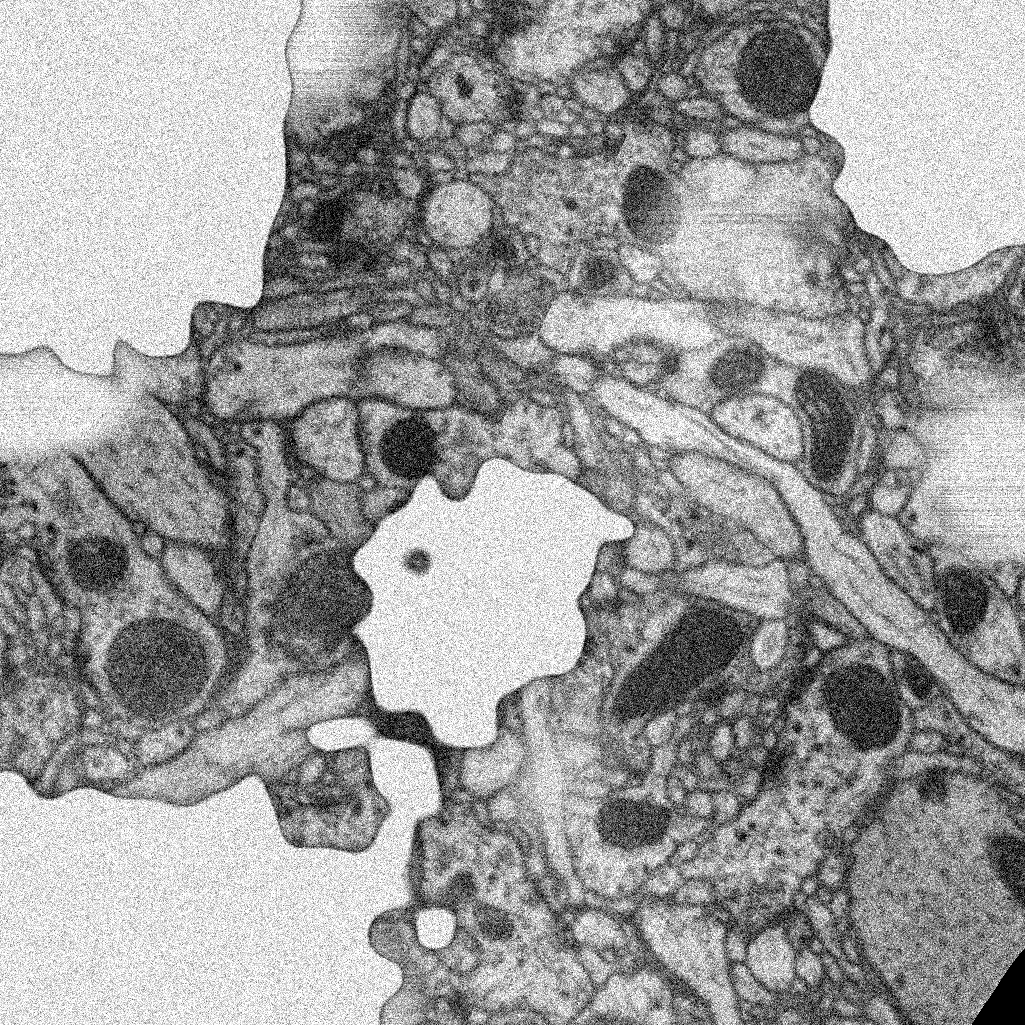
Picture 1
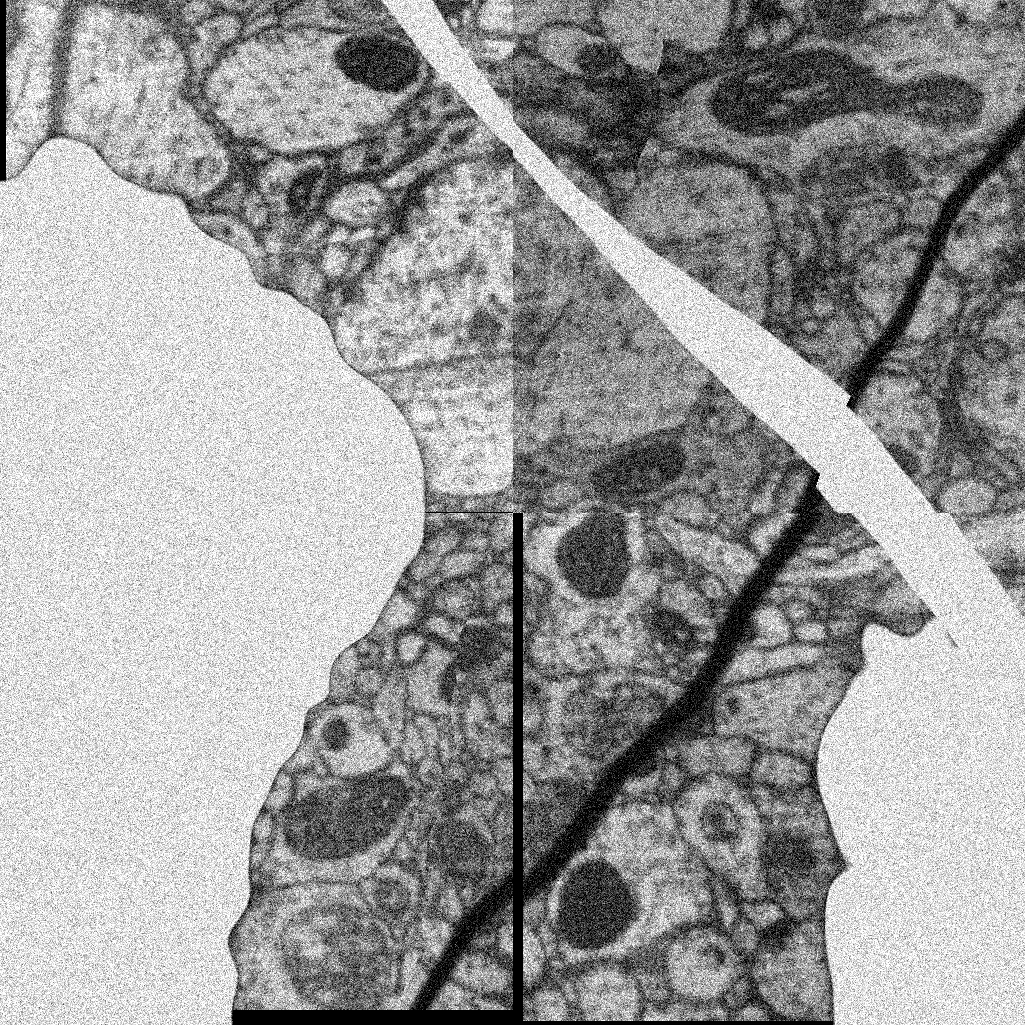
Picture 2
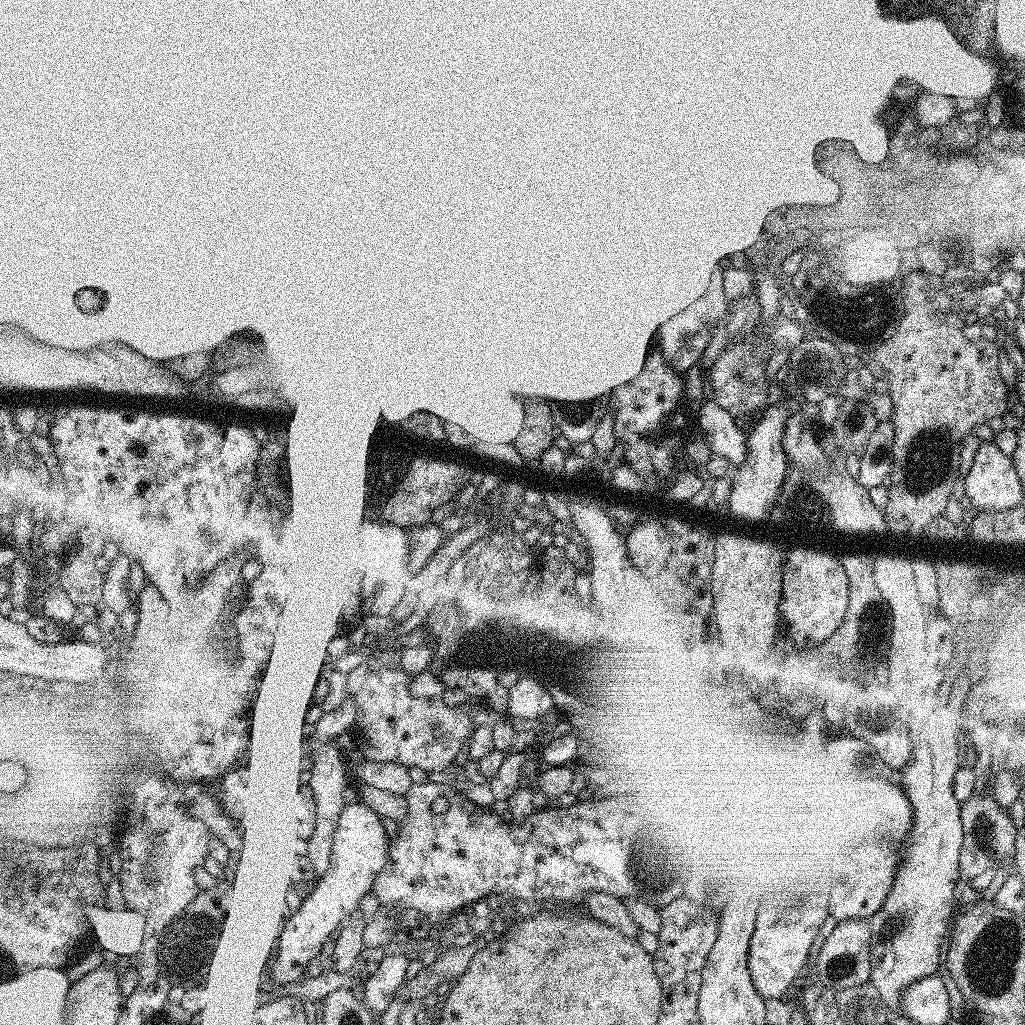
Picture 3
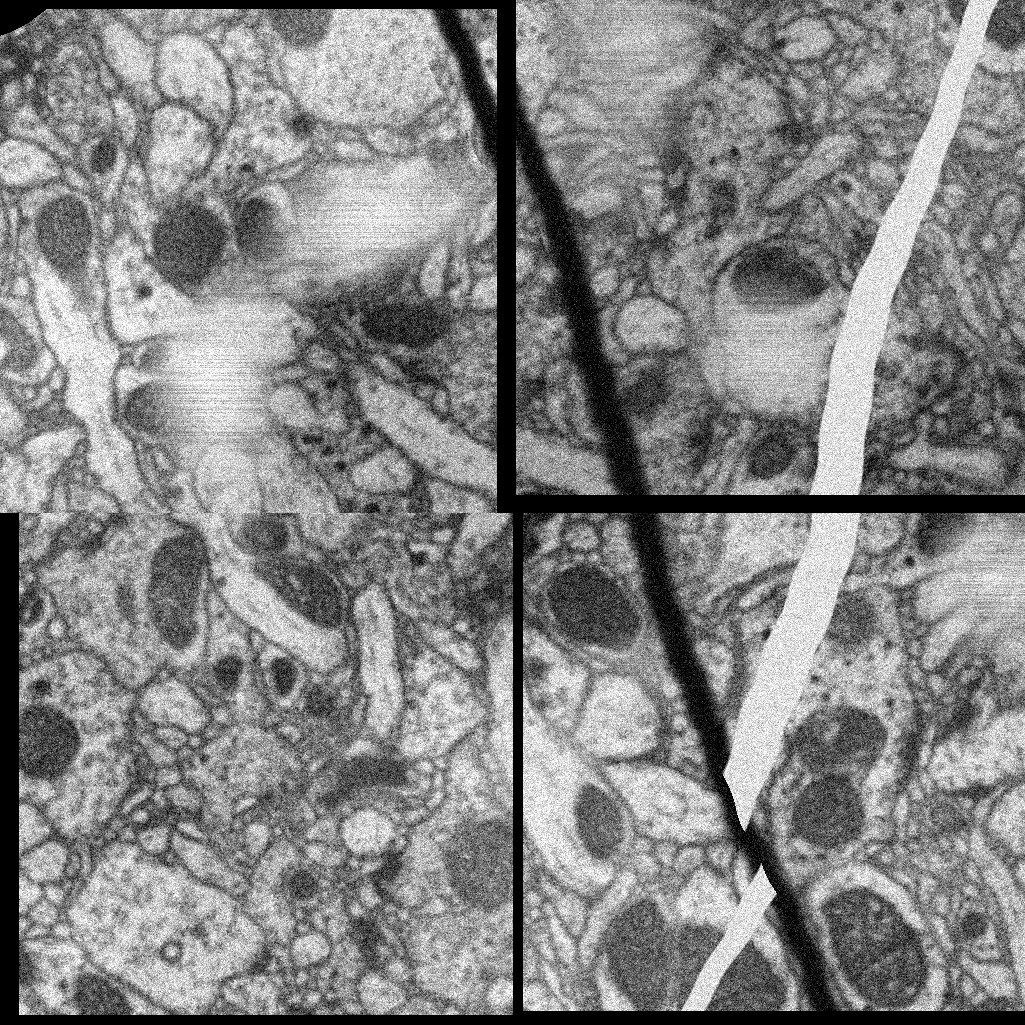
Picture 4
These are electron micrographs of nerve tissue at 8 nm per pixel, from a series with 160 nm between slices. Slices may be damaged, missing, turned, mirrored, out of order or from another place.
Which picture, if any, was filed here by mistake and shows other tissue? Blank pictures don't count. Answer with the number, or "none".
2

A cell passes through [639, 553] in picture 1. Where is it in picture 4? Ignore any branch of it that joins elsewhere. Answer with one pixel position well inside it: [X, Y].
[386, 471]

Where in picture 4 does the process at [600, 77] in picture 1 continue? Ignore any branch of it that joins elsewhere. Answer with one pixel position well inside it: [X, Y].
[202, 861]

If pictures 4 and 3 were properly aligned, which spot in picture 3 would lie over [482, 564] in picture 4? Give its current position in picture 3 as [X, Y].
[641, 470]

